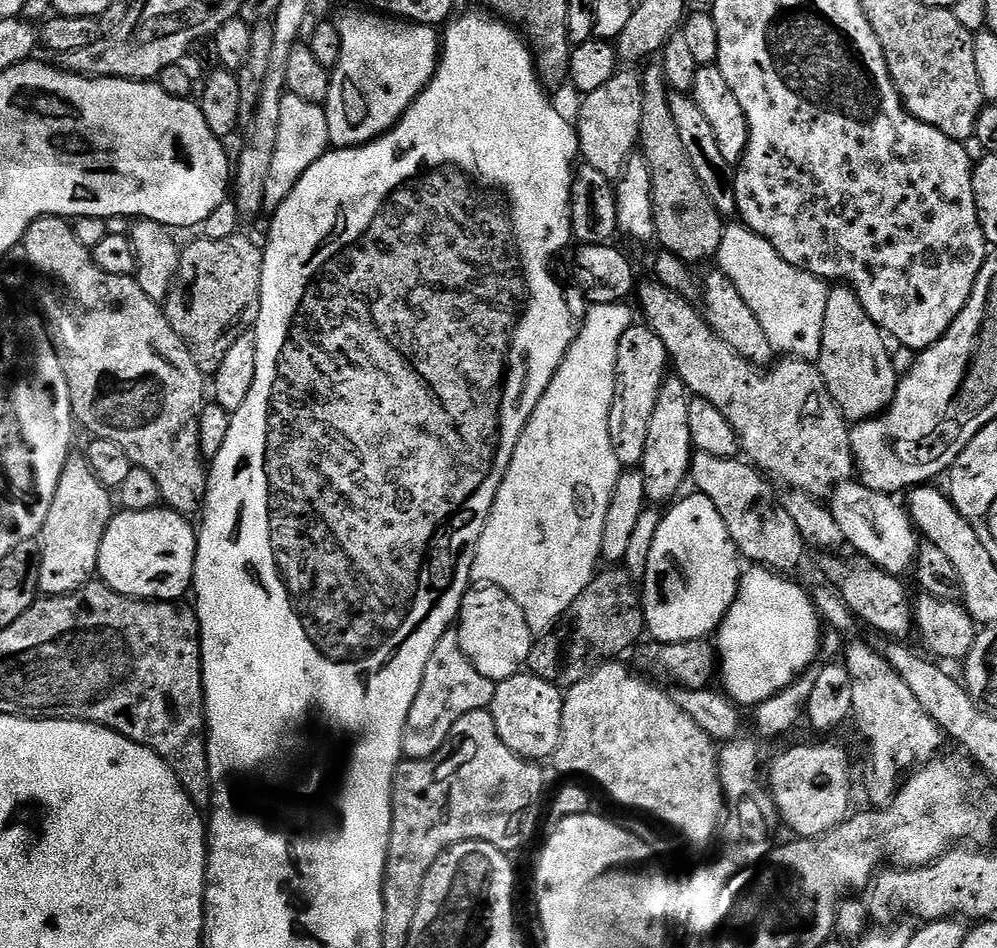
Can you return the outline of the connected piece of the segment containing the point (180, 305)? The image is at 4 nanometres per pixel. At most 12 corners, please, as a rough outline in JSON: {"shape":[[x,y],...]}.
{"shape":[[197,238],[162,307],[214,374],[260,313],[264,253]]}

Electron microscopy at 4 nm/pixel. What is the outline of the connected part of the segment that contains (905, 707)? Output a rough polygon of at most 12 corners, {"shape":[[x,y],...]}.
{"shape":[[879,647],[842,664],[872,763],[864,792],[887,808],[907,768],[946,736]]}

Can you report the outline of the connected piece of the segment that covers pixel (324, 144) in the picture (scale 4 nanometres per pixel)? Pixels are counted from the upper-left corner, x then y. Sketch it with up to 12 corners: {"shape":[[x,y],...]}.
{"shape":[[285,95],[265,205],[329,148],[327,111]]}

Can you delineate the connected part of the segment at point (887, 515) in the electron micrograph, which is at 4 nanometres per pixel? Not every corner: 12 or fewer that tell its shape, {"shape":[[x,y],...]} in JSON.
{"shape":[[859,482],[832,489],[845,541],[903,577],[918,529],[895,495]]}

